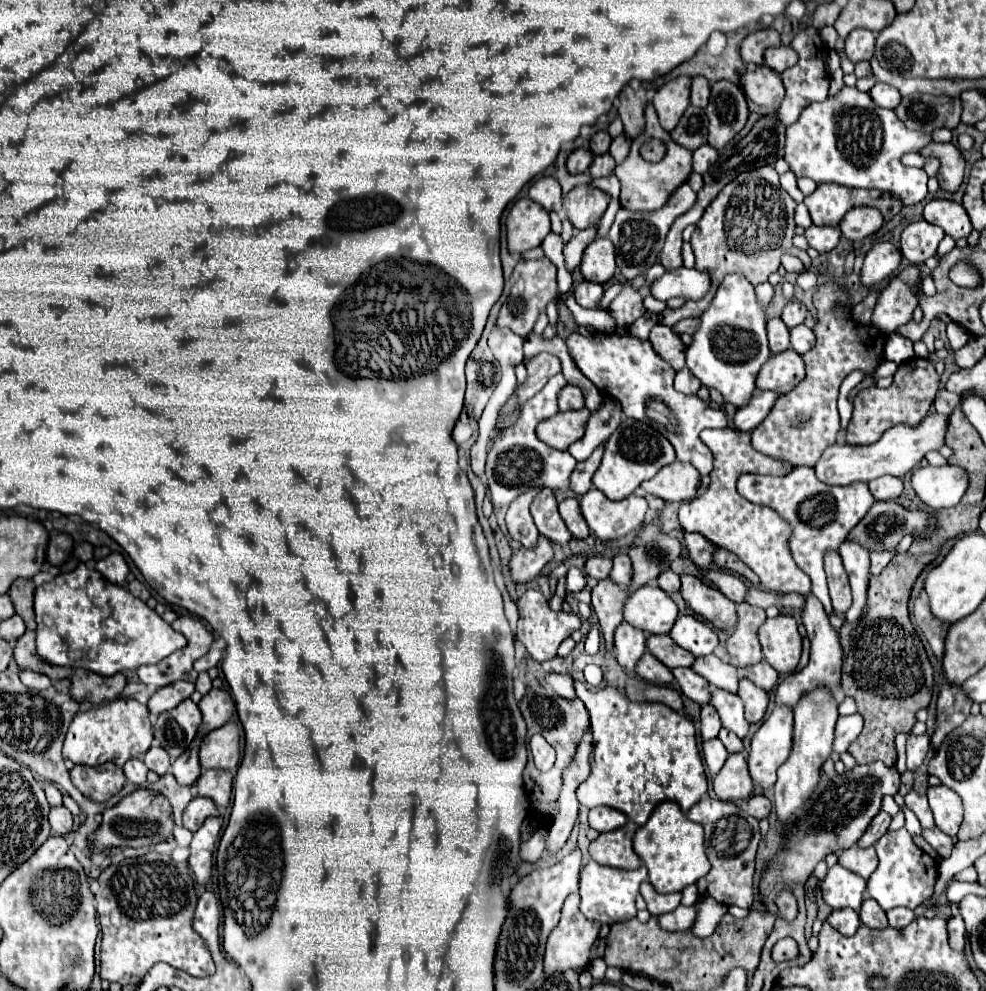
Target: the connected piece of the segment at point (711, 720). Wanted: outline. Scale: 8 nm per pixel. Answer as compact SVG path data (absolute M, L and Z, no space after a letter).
M703 705L701 709L701 737L703 739L713 739L717 737L721 729L721 721L717 711L713 709L713 705Z

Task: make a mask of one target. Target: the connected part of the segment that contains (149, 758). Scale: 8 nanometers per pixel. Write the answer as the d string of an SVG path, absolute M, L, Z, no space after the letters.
M153 745L145 755L143 755L143 763L147 765L147 769L155 771L157 775L165 775L169 771L171 759L169 753L165 749L161 749L159 745Z

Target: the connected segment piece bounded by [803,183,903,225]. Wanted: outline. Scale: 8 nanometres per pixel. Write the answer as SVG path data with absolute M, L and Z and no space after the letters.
M823 183L803 201L815 225L839 225L843 215L853 207L875 207L885 219L893 219L901 211L901 201L877 189L853 189L845 185Z

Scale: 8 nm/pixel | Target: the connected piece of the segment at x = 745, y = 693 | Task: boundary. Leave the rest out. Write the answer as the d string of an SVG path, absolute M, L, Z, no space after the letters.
M739 679L739 691L737 695L741 697L743 705L745 705L745 719L749 723L759 723L767 711L767 703L769 703L769 695L767 691L759 689L757 685L753 685L749 679Z

